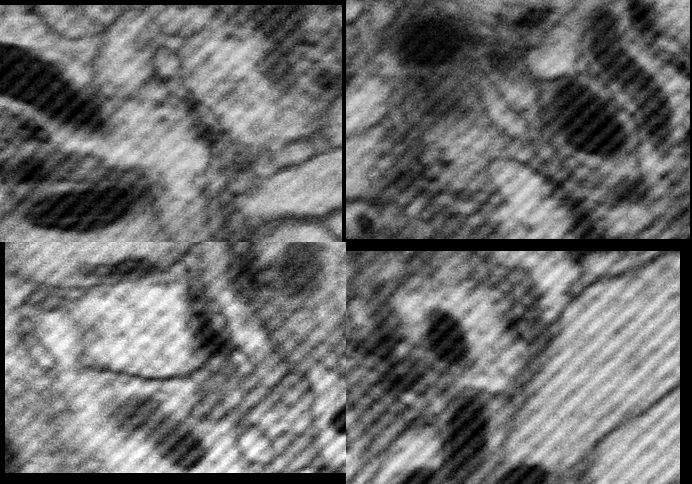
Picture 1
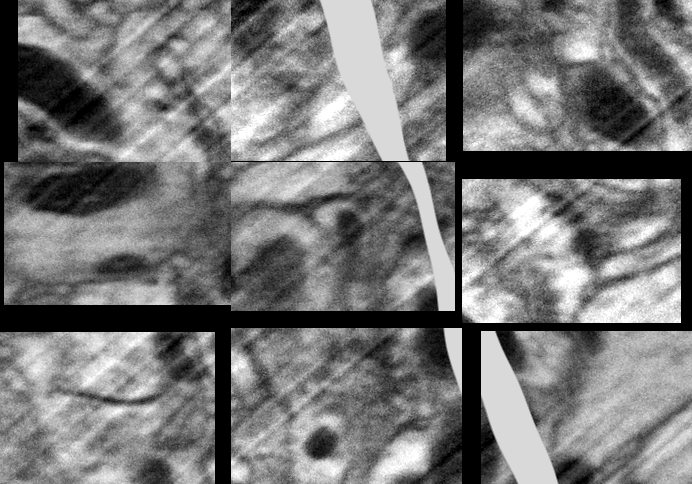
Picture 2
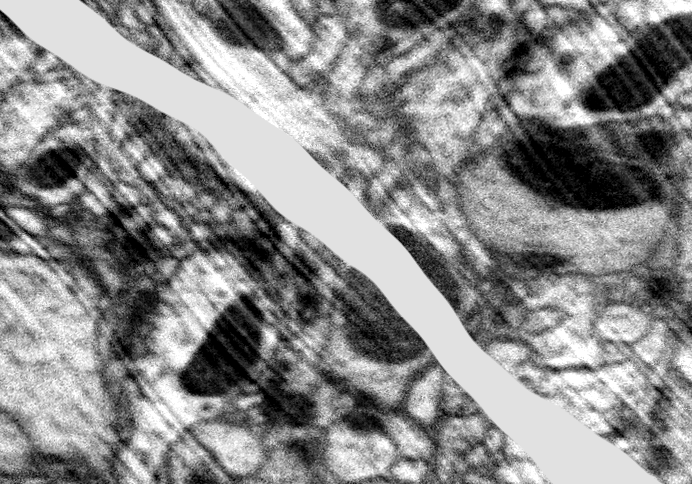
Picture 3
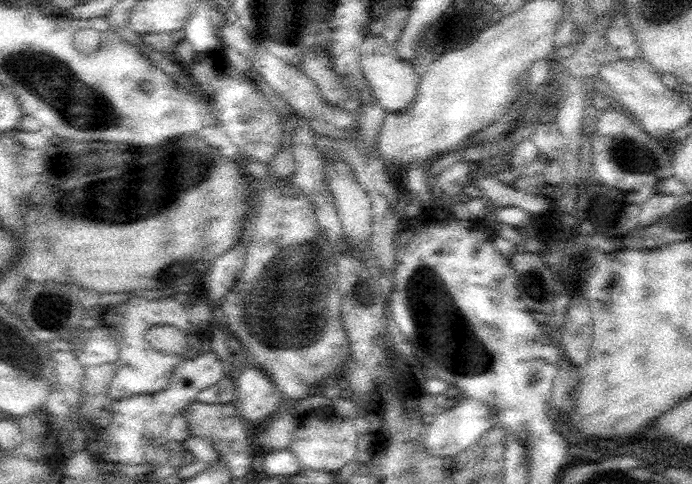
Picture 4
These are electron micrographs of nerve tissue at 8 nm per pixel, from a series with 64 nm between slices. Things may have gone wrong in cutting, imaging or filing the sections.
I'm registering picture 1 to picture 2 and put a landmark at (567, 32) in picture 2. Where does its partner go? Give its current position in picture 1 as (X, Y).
(542, 47)

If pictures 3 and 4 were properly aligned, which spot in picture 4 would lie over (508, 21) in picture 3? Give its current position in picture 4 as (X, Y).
(208, 51)

